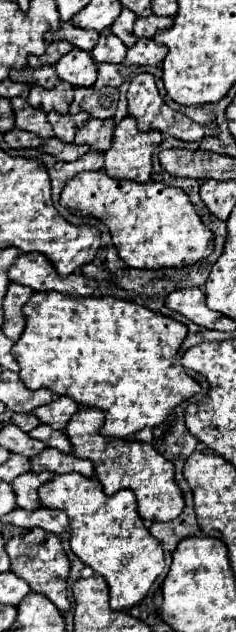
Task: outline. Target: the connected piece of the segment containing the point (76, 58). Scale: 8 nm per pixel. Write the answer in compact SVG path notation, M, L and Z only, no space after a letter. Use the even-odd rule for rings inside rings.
M72 48L56 62L56 72L72 86L92 86L96 82L96 62L80 48Z

